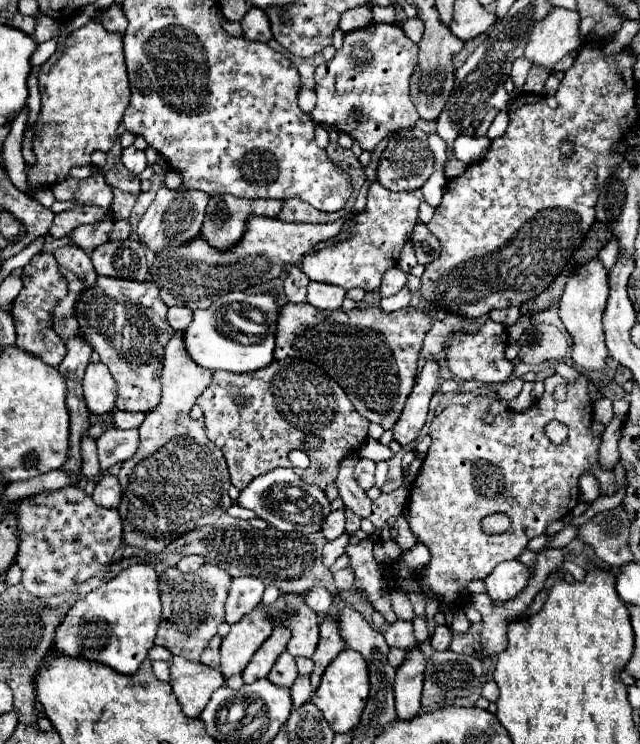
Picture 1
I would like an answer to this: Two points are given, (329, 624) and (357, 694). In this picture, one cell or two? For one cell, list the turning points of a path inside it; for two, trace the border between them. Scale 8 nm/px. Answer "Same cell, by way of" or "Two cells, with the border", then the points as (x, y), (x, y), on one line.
Two cells, with the border (314, 689), (319, 687), (327, 666), (346, 649)

